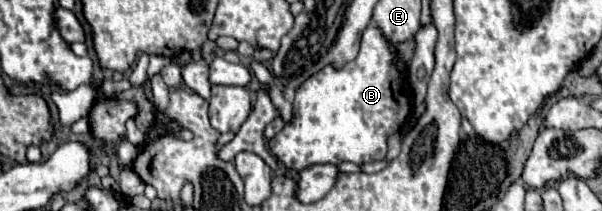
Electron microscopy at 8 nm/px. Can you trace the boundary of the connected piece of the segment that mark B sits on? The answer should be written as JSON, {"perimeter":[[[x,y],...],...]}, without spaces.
{"perimeter":[[[369,24],[361,38],[361,50],[349,66],[339,72],[329,66],[329,70],[321,70],[317,78],[299,86],[293,100],[293,120],[269,140],[271,154],[287,168],[297,170],[325,162],[367,164],[385,160],[389,134],[399,132],[411,114],[409,90],[405,80],[403,92],[395,86],[395,74],[397,80],[403,80],[393,66],[389,42],[381,38],[377,26]]]}

